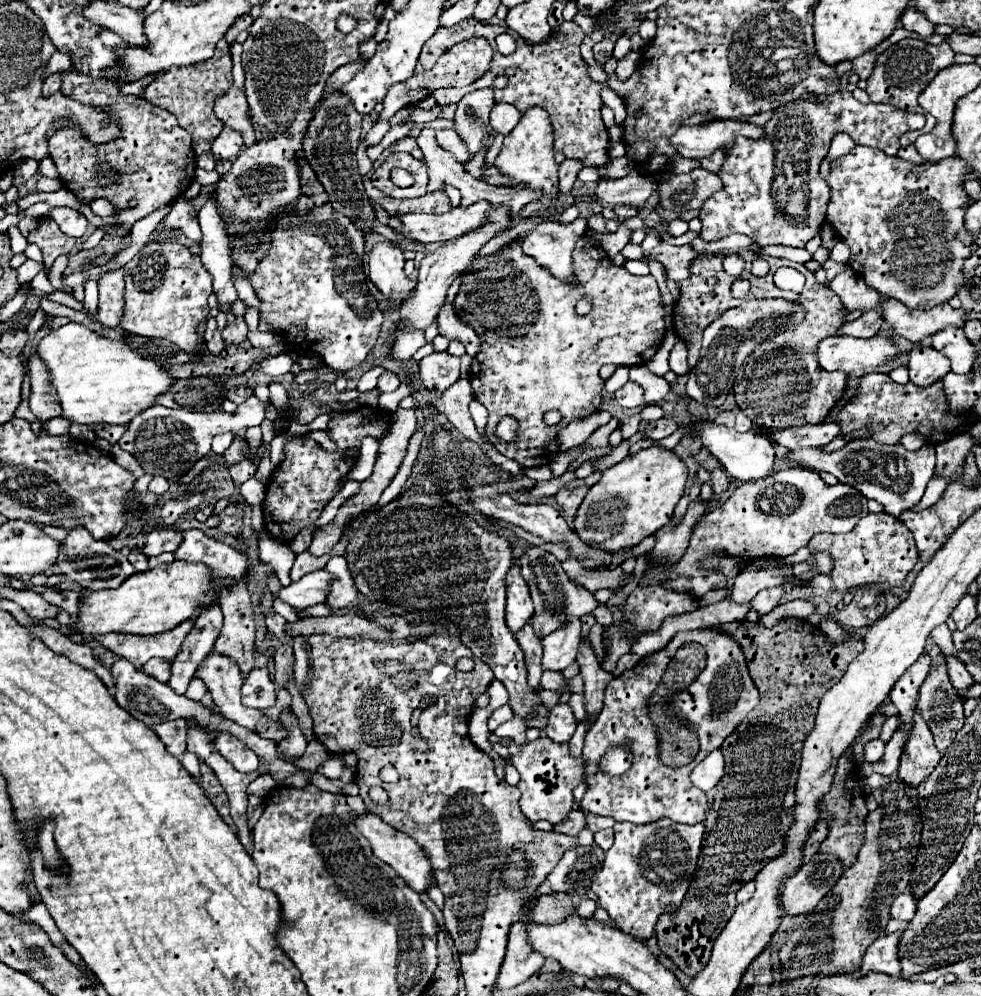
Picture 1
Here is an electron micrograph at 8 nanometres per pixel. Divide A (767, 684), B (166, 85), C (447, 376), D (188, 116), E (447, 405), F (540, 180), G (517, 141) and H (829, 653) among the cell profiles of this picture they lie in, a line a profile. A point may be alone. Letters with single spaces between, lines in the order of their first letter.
A H
B D
C
E
F G

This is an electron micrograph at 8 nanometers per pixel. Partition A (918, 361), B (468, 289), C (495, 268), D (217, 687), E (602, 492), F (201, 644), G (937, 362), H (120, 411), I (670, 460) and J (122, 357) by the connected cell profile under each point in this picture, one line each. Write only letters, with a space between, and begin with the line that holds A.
A G
B C
D
E I
F
H J

